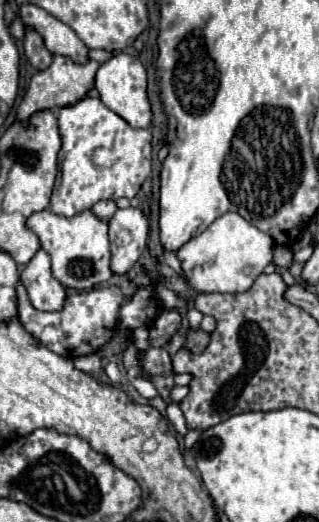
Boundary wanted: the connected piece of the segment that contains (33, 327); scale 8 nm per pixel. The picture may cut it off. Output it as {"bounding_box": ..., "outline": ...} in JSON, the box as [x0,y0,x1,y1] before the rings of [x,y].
{"bounding_box":[16,281,126,359],"outline":[[[18,281],[18,285],[16,285],[18,319],[20,319],[22,327],[30,335],[40,339],[40,343],[44,343],[50,351],[54,351],[62,357],[68,357],[68,359],[96,353],[112,337],[112,333],[116,329],[116,311],[120,307],[120,303],[124,303],[124,299],[126,297],[122,295],[122,291],[116,285],[100,287],[100,289],[92,289],[88,293],[70,295],[66,299],[64,311],[60,311],[60,313],[42,313],[32,307],[22,283]]]}

